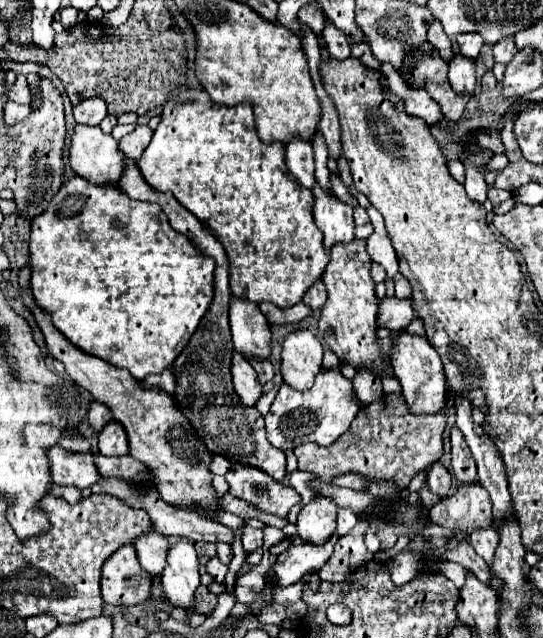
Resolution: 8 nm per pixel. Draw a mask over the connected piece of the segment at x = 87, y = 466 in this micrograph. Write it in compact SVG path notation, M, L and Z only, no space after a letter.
M52 446L46 452L46 458L50 462L50 476L54 484L76 486L82 490L98 480L98 470L94 466L90 452L78 454L68 452L60 446Z

